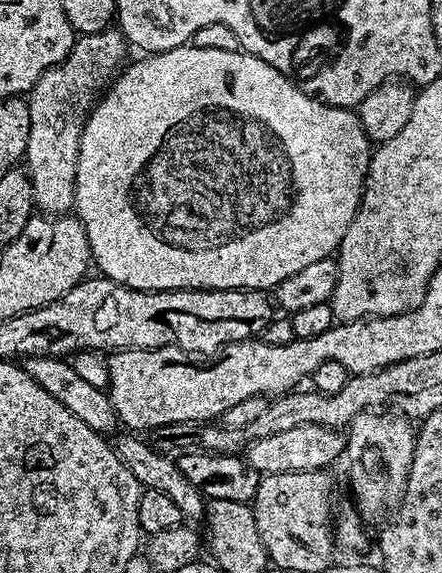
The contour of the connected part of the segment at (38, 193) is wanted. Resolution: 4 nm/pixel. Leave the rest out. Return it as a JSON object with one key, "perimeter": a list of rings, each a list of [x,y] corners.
{"perimeter":[[[110,28],[95,34],[82,34],[69,49],[69,54],[59,64],[43,72],[27,95],[31,124],[27,132],[27,148],[23,159],[29,175],[33,205],[42,215],[65,216],[74,209],[77,200],[77,153],[81,133],[85,131],[85,119],[102,97],[103,91],[116,79],[126,61],[127,43],[120,30]]]}

